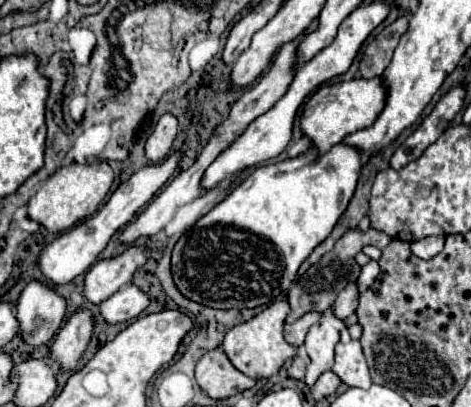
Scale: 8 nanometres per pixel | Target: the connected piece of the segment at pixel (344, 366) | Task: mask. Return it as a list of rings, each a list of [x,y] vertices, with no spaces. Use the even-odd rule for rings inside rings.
[[[350,341],[348,345],[344,345],[344,343],[336,345],[336,363],[334,363],[332,371],[348,387],[368,389],[372,385],[368,363],[364,359],[360,341]]]

